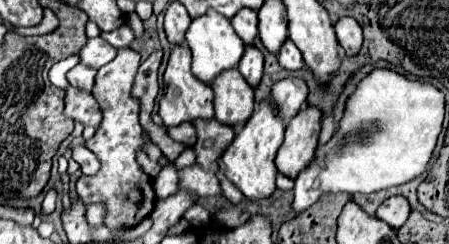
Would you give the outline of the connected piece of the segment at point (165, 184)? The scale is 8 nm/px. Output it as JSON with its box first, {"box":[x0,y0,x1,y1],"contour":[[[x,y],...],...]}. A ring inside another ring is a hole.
{"box":[153,160,177,196],"contour":[[[171,160],[161,168],[157,178],[153,180],[153,190],[155,196],[171,196],[171,192],[177,192],[177,170]]]}

